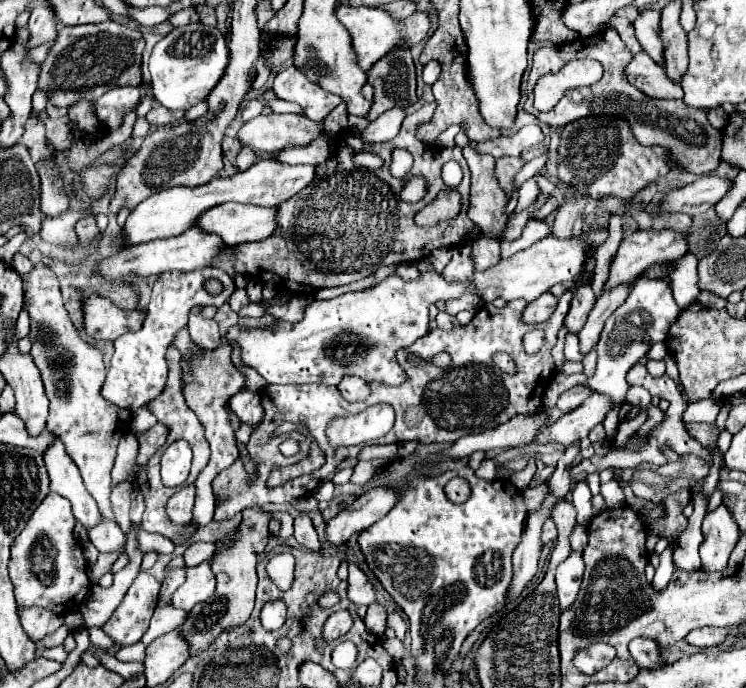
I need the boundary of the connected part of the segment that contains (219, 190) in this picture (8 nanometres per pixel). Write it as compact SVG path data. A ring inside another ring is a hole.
M262 159L254 163L248 171L240 171L232 177L220 179L200 185L200 187L170 187L160 193L154 193L146 201L142 201L128 217L126 227L122 231L122 237L118 237L116 243L122 243L122 239L128 239L132 245L148 243L154 239L168 239L172 235L178 235L186 229L194 227L194 221L206 209L212 209L214 205L222 205L228 201L236 203L252 203L252 205L264 205L264 207L278 207L280 203L294 197L300 189L304 189L316 173L316 165L288 165L278 159Z

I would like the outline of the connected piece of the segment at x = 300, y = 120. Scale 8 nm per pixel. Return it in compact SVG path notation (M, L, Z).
M258 115L238 131L242 145L266 155L278 155L286 147L306 147L324 135L322 123L302 115Z

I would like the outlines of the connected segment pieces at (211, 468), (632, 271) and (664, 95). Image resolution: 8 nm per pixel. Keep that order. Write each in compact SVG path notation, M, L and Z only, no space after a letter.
M187 326L176 334L173 346L182 351L182 391L184 391L184 397L186 397L186 405L190 405L190 409L196 413L196 417L204 425L206 439L208 439L210 449L212 449L210 463L204 467L204 471L194 481L196 503L194 503L194 509L192 509L192 513L194 513L192 523L196 523L198 527L204 527L214 517L214 495L212 495L210 483L222 469L230 467L238 459L238 449L236 449L236 443L234 443L232 427L228 423L228 413L226 413L224 405L234 393L240 391L240 387L244 383L244 377L232 365L230 355L228 355L228 345L222 345L214 351L200 349L200 353L196 353L196 345L190 338Z
M638 229L620 243L614 261L610 263L610 277L604 289L630 281L652 263L676 261L686 253L688 253L686 237L678 237L678 233L670 233L670 229L662 229L662 233L650 233Z
M638 53L632 57L630 65L626 67L626 77L630 83L640 89L642 93L656 97L656 99L682 99L682 87L674 85L664 69L656 65L646 53Z

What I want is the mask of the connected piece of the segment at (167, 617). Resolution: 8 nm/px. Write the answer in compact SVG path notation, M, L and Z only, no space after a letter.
M160 603L160 605L154 609L150 627L148 627L148 631L144 633L142 643L144 643L144 645L150 645L150 641L154 641L154 637L158 637L160 633L168 633L168 631L176 629L178 625L184 623L184 619L186 619L186 611L176 609L174 605Z

